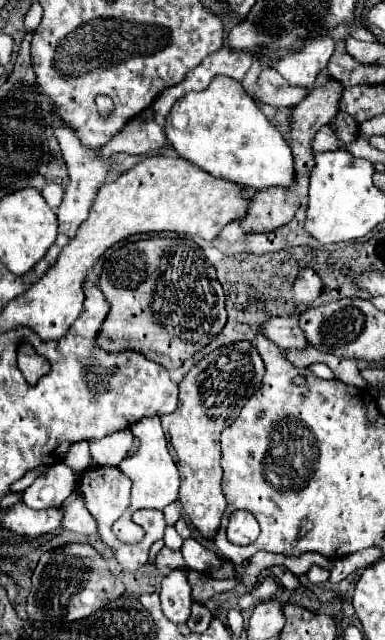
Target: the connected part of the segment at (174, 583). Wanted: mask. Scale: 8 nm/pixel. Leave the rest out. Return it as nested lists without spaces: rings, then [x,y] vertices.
[[[182,567],[172,569],[164,579],[160,587],[160,601],[164,617],[172,623],[186,623],[190,615],[192,605],[192,589],[188,583],[188,571]]]

